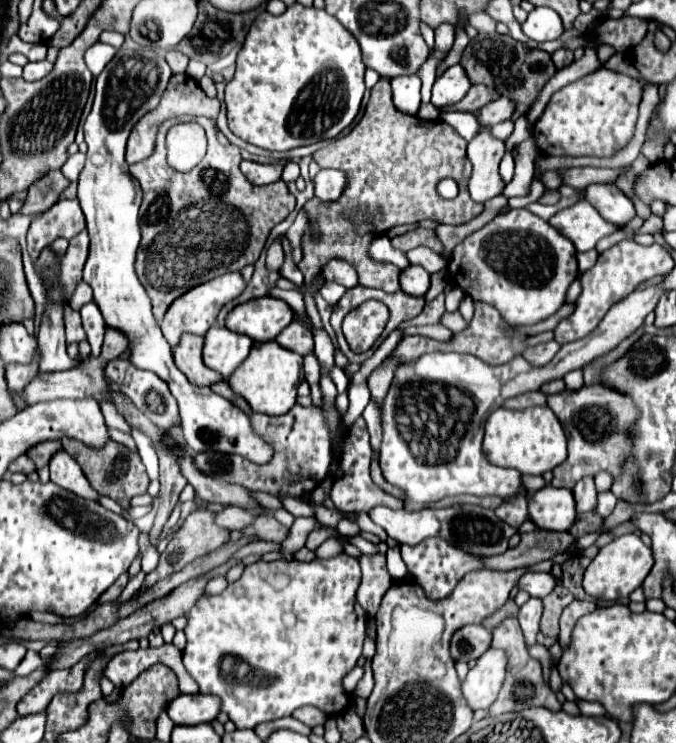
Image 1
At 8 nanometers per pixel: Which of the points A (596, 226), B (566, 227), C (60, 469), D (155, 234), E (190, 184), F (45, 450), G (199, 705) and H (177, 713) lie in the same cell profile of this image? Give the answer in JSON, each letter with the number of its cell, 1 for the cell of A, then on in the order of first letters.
{"A":1,"B":1,"C":2,"D":3,"E":3,"F":4,"G":5,"H":5}

